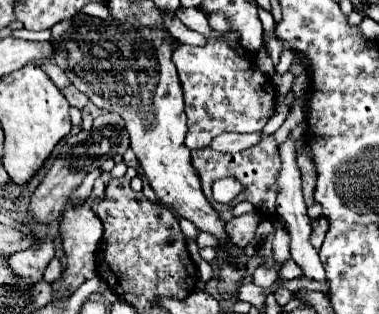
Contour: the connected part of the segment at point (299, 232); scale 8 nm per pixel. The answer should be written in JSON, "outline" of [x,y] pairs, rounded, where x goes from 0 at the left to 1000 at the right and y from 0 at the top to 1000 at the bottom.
{"outline":[[[770,427],[760,433],[755,452],[739,459],[739,503],[744,503],[744,535],[739,535],[734,561],[728,561],[728,599],[734,599],[728,656],[734,656],[734,688],[749,701],[749,726],[765,745],[770,828],[797,854],[807,885],[834,892],[834,898],[860,898],[860,866],[855,866],[855,847],[844,834],[839,796],[818,777],[823,720],[818,720],[818,694],[813,694],[807,650],[802,650],[802,631],[797,631],[797,573],[792,573],[792,535],[786,535],[786,516],[781,516],[786,484],[781,484],[781,452],[776,452]]]}

